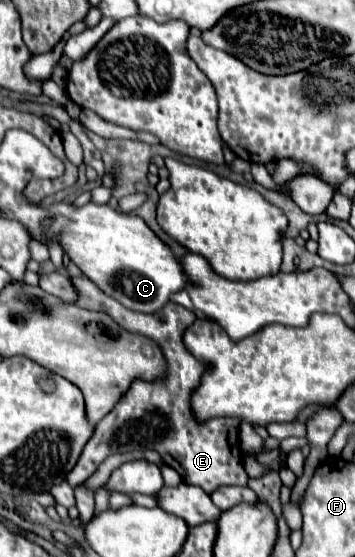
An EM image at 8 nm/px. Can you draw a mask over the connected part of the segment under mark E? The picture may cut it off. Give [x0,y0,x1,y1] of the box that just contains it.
[67,276,249,494]

